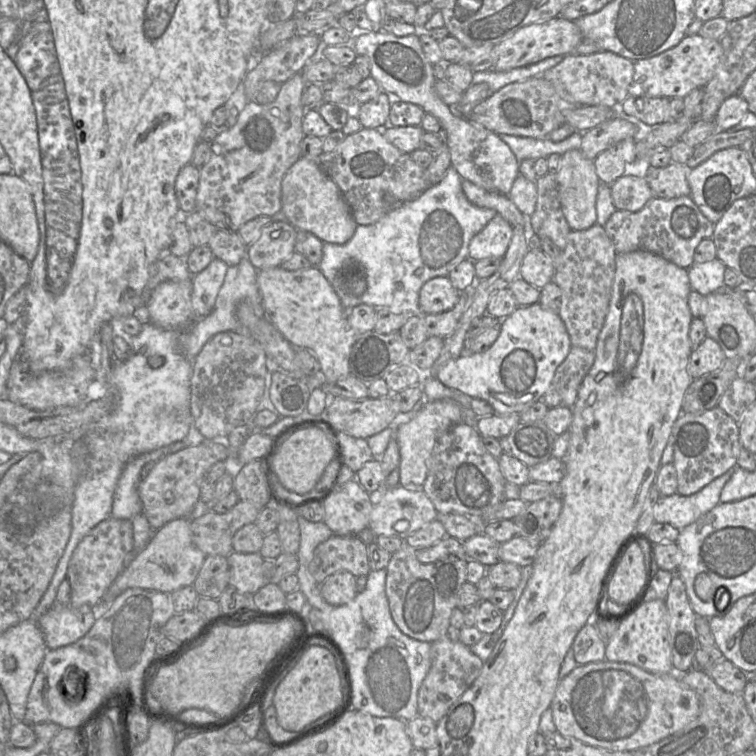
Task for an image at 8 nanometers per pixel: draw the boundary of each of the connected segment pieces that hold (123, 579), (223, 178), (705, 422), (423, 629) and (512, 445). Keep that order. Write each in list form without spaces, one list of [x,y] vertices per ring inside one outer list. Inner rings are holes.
[[[176,518],[156,530],[147,545],[139,553],[134,553],[127,565],[107,589],[104,596],[104,604],[112,602],[118,595],[129,588],[143,588],[172,593],[185,586],[193,585],[206,555],[196,546],[193,541],[191,520]]]
[[[298,73],[281,84],[280,91],[273,102],[268,104],[259,104],[255,101],[249,101],[243,110],[240,111],[236,123],[230,128],[222,128],[221,132],[210,144],[210,157],[208,161],[200,168],[200,180],[196,197],[196,210],[200,211],[216,229],[237,232],[245,223],[258,216],[272,217],[281,211],[282,180],[291,166],[302,156],[301,141],[305,137],[302,129],[302,121],[307,110],[302,104],[302,94],[306,85],[307,83],[303,77],[303,74]]]
[[[718,406],[701,414],[681,414],[672,428],[673,465],[677,473],[677,493],[690,496],[716,478],[737,467],[741,448],[739,424]]]
[[[403,543],[400,550],[391,554],[386,567],[385,590],[391,616],[398,628],[413,639],[433,643],[449,634],[457,593],[466,581],[468,558],[450,555],[432,563],[421,563],[415,550]]]
[[[544,421],[520,422],[499,442],[503,453],[517,458],[530,468],[552,457],[556,437]]]

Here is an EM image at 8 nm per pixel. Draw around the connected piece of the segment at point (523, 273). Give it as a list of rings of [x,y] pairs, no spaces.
[[[530,248],[525,255],[519,277],[530,285],[542,289],[553,281],[555,266],[541,248]]]

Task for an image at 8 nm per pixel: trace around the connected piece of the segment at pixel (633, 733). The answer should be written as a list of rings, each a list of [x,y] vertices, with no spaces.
[[[624,662],[577,665],[558,683],[551,702],[553,722],[565,737],[610,751],[635,751],[675,734],[700,713],[697,693],[670,673],[654,674]]]

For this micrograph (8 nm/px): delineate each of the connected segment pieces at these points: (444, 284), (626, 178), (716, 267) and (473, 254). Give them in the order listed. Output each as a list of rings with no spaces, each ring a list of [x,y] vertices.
[[[448,277],[428,280],[419,293],[419,314],[434,315],[451,310],[459,301],[459,292]]]
[[[624,174],[610,185],[617,210],[637,212],[654,197],[642,174]]]
[[[719,259],[704,263],[694,263],[688,268],[691,290],[707,296],[725,285],[724,272],[726,266]]]
[[[497,214],[472,238],[468,247],[468,258],[472,261],[502,259],[509,247],[512,234],[513,226]]]

